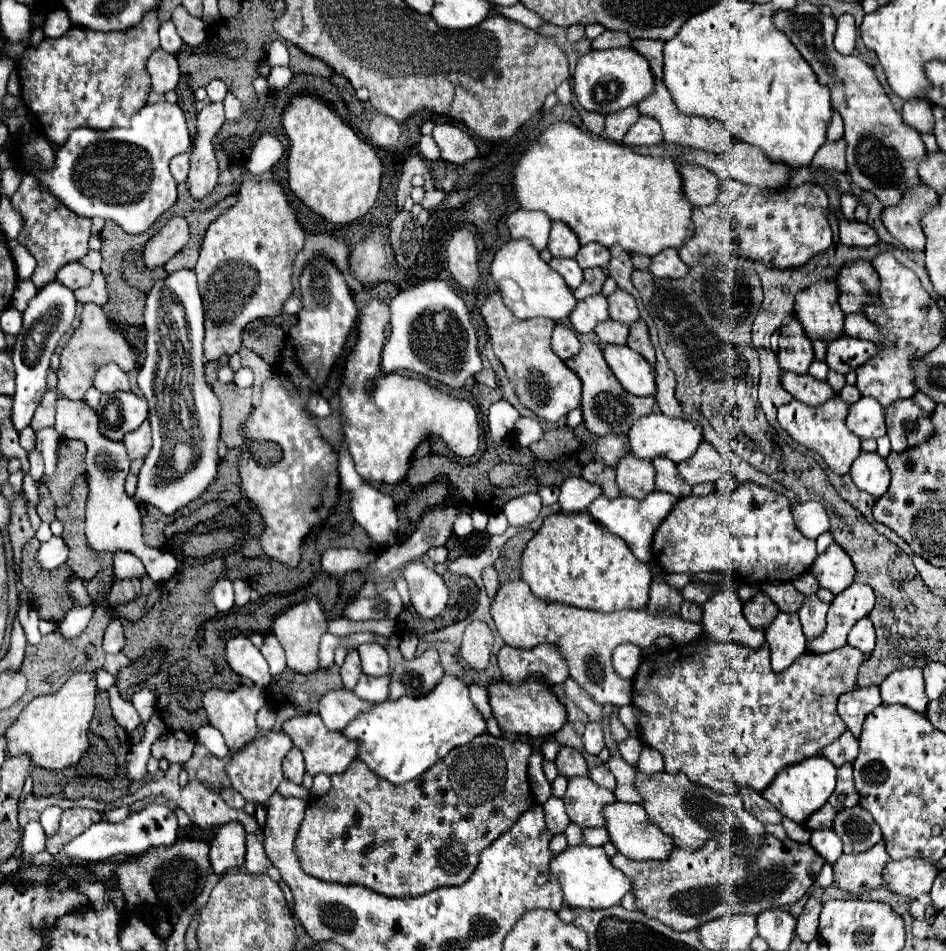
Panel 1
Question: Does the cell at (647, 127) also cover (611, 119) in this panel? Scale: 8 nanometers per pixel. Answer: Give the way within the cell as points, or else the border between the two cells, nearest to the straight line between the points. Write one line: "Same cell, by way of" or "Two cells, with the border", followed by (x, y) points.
Two cells, with the border (621, 142), (624, 139), (626, 132), (628, 132), (628, 130), (638, 121), (638, 118), (641, 115)

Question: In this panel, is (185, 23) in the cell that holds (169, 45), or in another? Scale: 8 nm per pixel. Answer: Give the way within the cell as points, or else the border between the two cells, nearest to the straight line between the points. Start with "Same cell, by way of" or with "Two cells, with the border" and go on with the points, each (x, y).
Two cells, with the border (171, 21), (174, 23), (174, 26), (176, 27), (176, 30), (178, 31), (180, 38), (182, 38), (183, 45)

